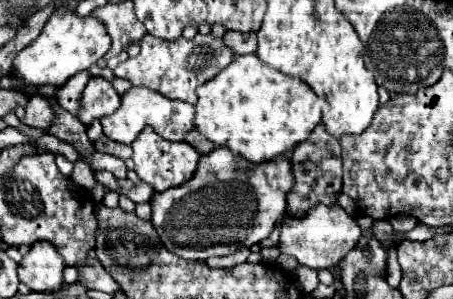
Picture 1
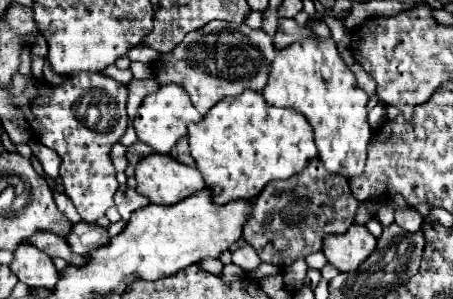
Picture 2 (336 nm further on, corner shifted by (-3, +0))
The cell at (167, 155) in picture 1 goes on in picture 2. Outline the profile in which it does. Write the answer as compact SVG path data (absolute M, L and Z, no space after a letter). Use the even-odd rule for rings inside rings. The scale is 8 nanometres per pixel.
M150 154L136 164L136 190L150 198L152 204L178 204L204 188L196 168L184 166L172 156Z

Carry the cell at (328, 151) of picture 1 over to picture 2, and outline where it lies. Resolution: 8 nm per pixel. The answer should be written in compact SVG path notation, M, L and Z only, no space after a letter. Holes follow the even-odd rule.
M312 158L302 174L270 182L260 192L260 198L254 200L254 210L244 224L244 240L256 250L262 262L290 266L298 258L320 252L326 234L346 232L354 222L358 206L360 202L352 196L348 180L340 178L340 174L328 174L320 158Z

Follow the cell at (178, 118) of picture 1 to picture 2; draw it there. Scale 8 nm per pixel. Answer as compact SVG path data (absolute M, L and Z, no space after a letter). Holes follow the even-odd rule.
M168 84L168 86L160 86L158 92L148 94L140 108L136 118L132 120L132 126L136 130L136 136L140 142L152 146L156 152L160 154L168 154L172 150L172 146L184 138L188 134L188 120L200 121L202 115L197 111L196 114L188 112L188 108L194 108L188 94L184 92L184 88L176 86L176 84Z

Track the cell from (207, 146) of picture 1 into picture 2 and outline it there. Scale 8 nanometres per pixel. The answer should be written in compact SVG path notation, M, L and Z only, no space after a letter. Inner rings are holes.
M182 138L182 140L170 150L170 156L176 158L178 162L182 162L182 164L196 166L196 162L194 162L194 158L190 156L190 150L188 150L188 138Z

